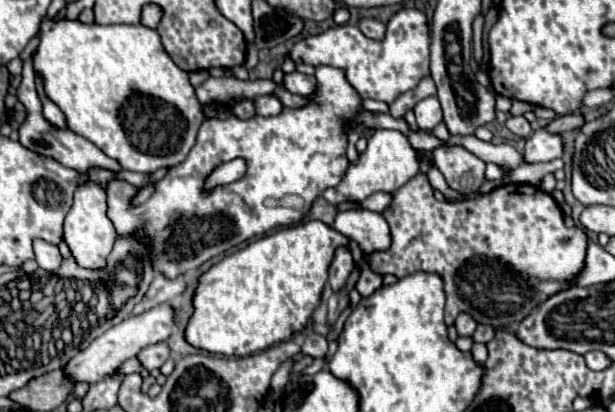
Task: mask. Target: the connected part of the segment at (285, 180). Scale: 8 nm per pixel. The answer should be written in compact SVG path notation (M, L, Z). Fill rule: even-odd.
M318 66L316 68L316 90L308 96L308 104L306 106L302 106L302 108L282 108L282 112L278 114L278 116L268 116L268 118L264 118L264 116L252 116L252 118L246 118L246 120L242 120L242 118L236 118L236 116L230 116L230 118L226 118L226 120L220 120L220 118L206 118L204 122L202 122L202 126L200 126L200 130L198 130L198 140L196 140L196 146L190 150L190 154L188 154L188 158L182 162L182 164L178 164L174 170L168 170L168 174L162 178L162 180L158 180L158 182L154 182L154 194L146 200L146 202L142 202L142 204L132 204L132 198L138 194L138 186L132 186L130 182L124 182L124 180L110 180L106 186L104 186L104 190L106 190L106 196L108 196L108 218L112 220L112 224L114 224L114 228L116 228L116 232L118 232L118 236L126 236L126 238L136 238L139 243L149 244L149 241L154 240L154 247L151 248L151 251L148 251L147 255L148 259L154 268L154 272L158 272L158 274L164 274L166 278L170 278L170 280L174 280L174 278L178 278L180 274L186 274L188 270L194 270L194 268L198 268L198 266L202 266L204 262L208 262L210 258L214 258L214 256L218 256L218 254L222 254L222 252L226 252L226 250L230 250L230 248L234 248L234 246L238 246L238 244L242 244L242 242L246 242L246 240L250 240L250 238L254 238L254 236L262 236L262 234L266 234L268 230L272 230L272 228L278 228L278 226L290 226L290 224L296 224L296 222L300 222L306 214L308 214L308 210L310 210L310 206L314 204L314 200L326 190L326 188L330 188L330 186L336 186L342 178L344 178L344 174L346 174L346 170L348 170L348 158L346 158L346 148L348 148L348 130L346 130L346 122L352 122L356 116L358 116L358 112L360 112L360 108L362 108L362 100L360 100L360 96L358 96L358 92L350 86L350 82L348 82L348 78L346 78L346 72L342 70L342 68L334 68L334 66ZM234 158L244 158L244 162L246 162L246 174L240 178L240 180L236 180L236 182L232 182L232 184L226 184L226 186L216 186L216 188L212 188L210 192L206 192L204 190L204 184L206 184L206 178L220 166L220 164L224 164L224 162L230 162L230 160L234 160ZM286 194L298 194L298 196L302 196L304 200L306 200L306 204L308 204L308 210L294 210L294 208L286 208L286 206L282 206L282 204L268 204L268 200L282 200ZM216 216L224 216L222 220L220 220L220 224L222 224L222 228L224 228L224 240L220 242L218 240L218 244L212 244L212 246L202 246L202 250L198 252L198 254L190 254L190 256L178 256L176 260L172 258L172 256L176 256L176 252L174 254L168 254L166 252L167 242L172 239L175 225L185 219L191 219L193 217L197 218L216 218Z

